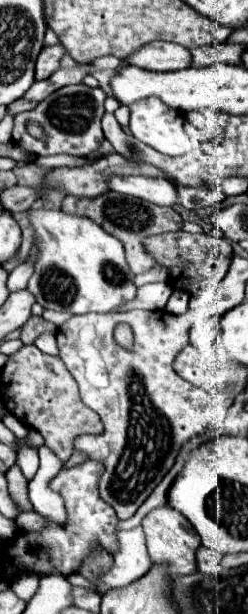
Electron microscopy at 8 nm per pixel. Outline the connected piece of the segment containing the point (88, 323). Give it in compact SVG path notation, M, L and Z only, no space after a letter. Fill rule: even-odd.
M125 311L125 313L85 313L73 315L65 321L57 331L59 357L67 365L69 373L79 385L81 401L93 409L103 425L103 435L81 435L75 441L75 449L87 453L89 459L101 461L107 469L99 481L101 497L113 505L119 519L129 519L139 505L149 497L149 493L161 483L165 473L175 463L179 449L199 433L207 433L209 429L221 429L227 405L217 403L203 389L193 387L189 381L179 377L173 369L175 357L189 345L189 329L191 321L187 315L171 315L167 311ZM119 323L127 323L133 329L135 345L133 351L125 351L113 339L113 331Z

